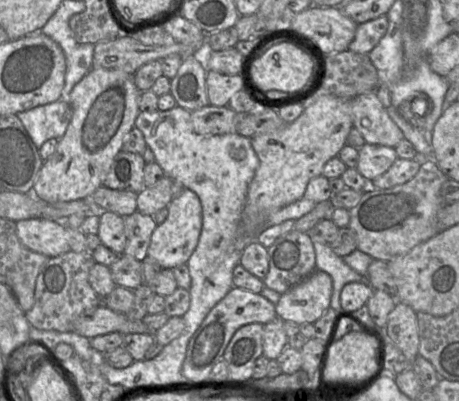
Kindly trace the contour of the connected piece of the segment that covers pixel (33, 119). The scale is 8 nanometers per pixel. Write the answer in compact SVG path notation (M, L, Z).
M58 100L16 115L40 150L47 140L63 137L72 118L72 109L68 102Z

